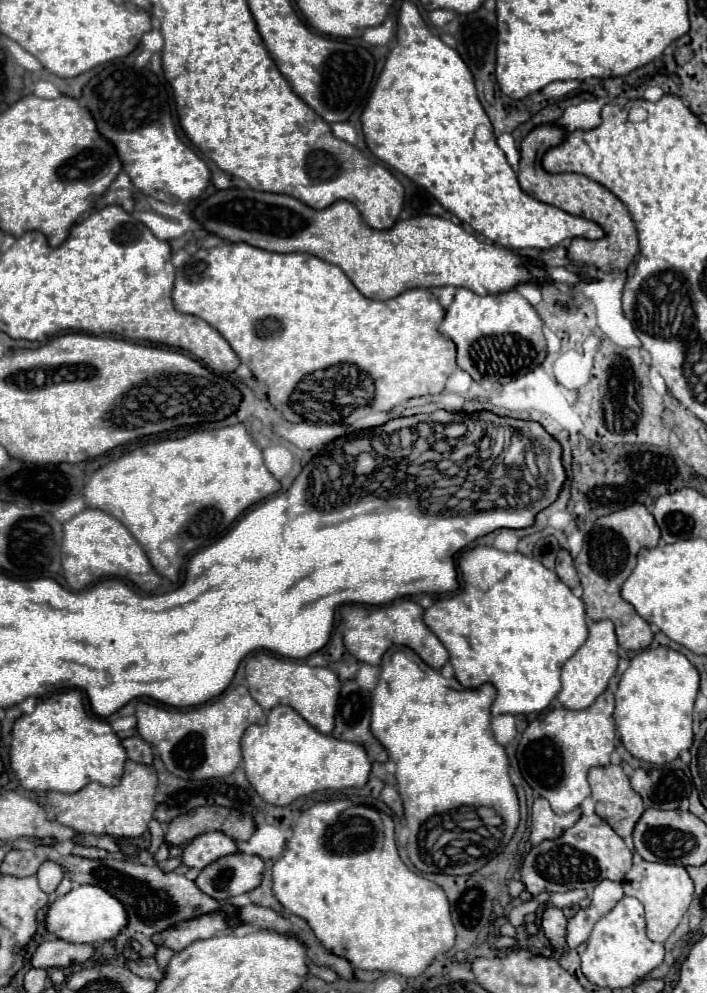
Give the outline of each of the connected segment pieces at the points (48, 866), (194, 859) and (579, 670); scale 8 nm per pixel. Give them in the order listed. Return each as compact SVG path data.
M45 861L37 871L37 879L39 879L39 887L45 893L53 893L59 881L63 879L63 869L53 861Z
M209 831L205 835L195 837L193 841L189 841L183 847L181 863L187 867L203 869L205 865L213 863L215 859L219 859L223 855L231 855L235 851L237 851L235 841L231 837L227 837L225 833L219 833L219 831Z
M607 619L591 623L587 641L563 665L561 691L557 693L557 699L561 701L561 705L567 707L567 709L585 709L585 707L589 707L609 685L609 679L617 669L617 661L619 661L619 657L617 657L617 637L615 637L613 623L607 621Z

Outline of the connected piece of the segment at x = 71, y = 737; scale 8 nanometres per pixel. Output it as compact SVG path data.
M71 689L39 701L31 715L21 715L13 723L9 759L23 789L75 793L91 781L117 785L127 753L111 725L93 717L83 705L83 693Z

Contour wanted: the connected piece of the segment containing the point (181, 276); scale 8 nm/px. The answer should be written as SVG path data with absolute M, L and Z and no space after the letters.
M223 243L213 249L199 249L195 255L189 257L189 261L177 269L175 285L173 285L173 305L179 313L189 313L195 317L201 317L211 327L215 327L225 341L233 347L233 351L239 355L241 363L249 365L255 381L263 383L267 387L267 397L271 405L281 411L283 419L289 423L353 423L361 417L361 413L371 411L391 411L395 405L411 399L411 397L423 397L441 393L445 387L447 377L457 369L455 363L455 343L447 337L439 335L439 323L445 317L447 309L439 305L439 301L431 295L429 289L407 289L401 295L385 301L367 299L363 297L355 285L347 279L347 275L337 267L331 265L319 257L307 255L307 253L271 253L265 249L251 247L247 243Z

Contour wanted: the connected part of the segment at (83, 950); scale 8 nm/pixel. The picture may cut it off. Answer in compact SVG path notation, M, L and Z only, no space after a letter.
M61 939L43 941L31 957L31 967L35 969L51 969L51 967L69 967L87 961L93 955L93 945L73 945Z

